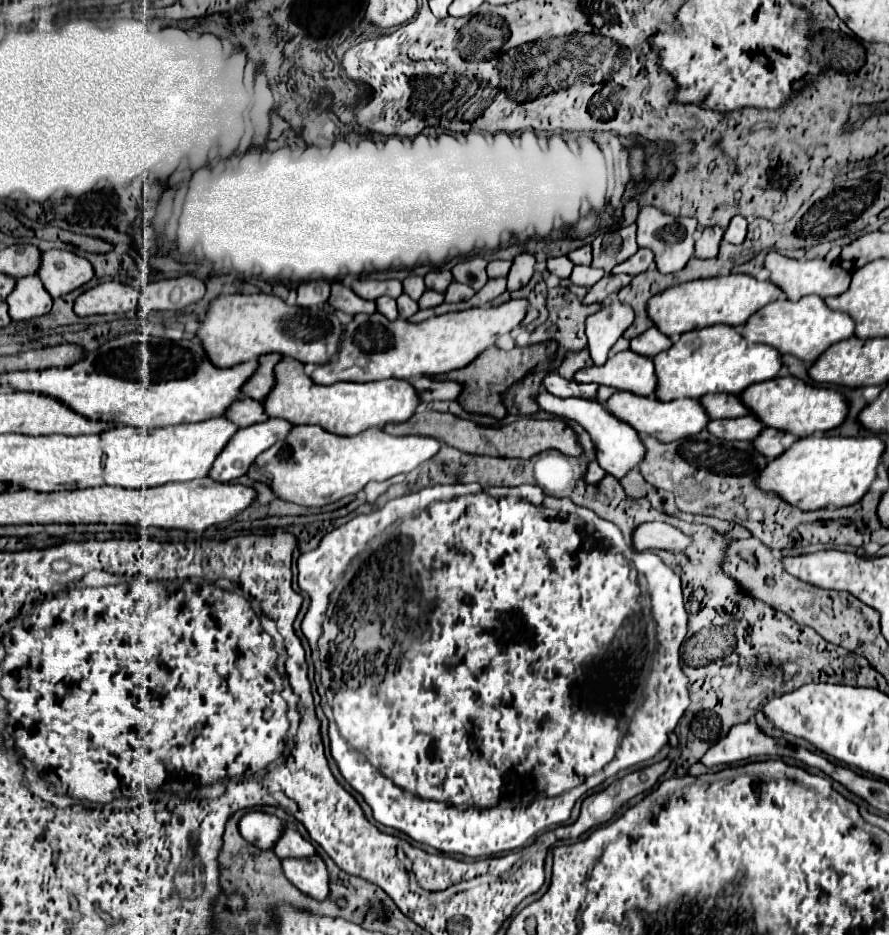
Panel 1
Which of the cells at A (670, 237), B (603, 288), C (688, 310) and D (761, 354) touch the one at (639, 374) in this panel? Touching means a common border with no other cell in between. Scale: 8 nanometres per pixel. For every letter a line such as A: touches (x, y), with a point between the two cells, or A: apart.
A: apart
B: apart
C: apart
D: touches (656, 376)

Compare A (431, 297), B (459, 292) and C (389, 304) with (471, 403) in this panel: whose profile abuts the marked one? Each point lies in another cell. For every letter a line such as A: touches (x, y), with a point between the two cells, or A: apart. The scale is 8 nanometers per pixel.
A: apart
B: apart
C: apart

